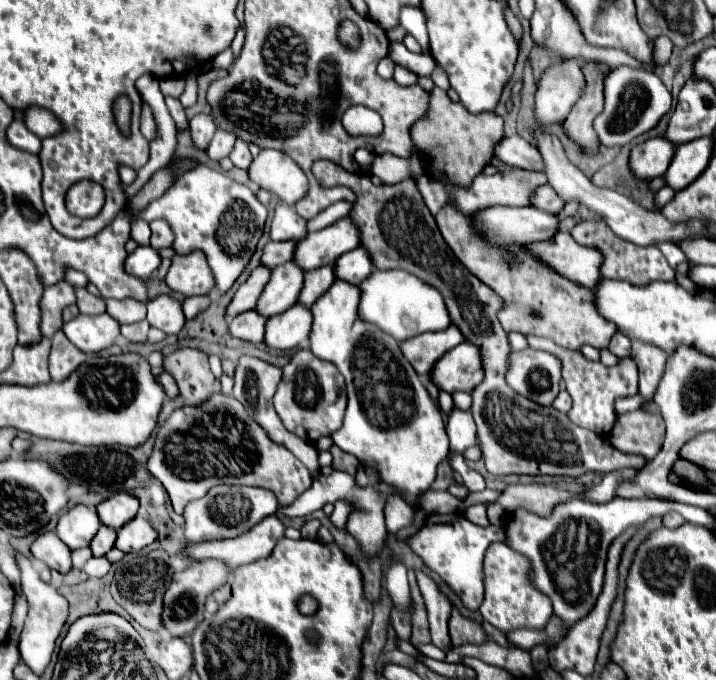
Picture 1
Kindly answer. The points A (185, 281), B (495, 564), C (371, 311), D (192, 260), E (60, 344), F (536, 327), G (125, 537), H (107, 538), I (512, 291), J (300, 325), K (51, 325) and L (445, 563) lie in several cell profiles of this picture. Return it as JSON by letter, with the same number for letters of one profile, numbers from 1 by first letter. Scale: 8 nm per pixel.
{"A":1,"B":2,"C":3,"D":1,"E":4,"F":5,"G":6,"H":7,"I":5,"J":8,"K":9,"L":10}

